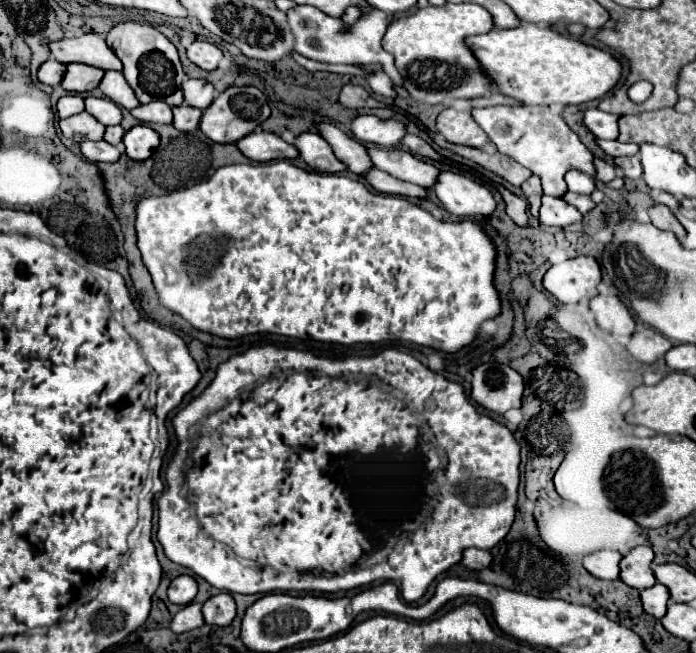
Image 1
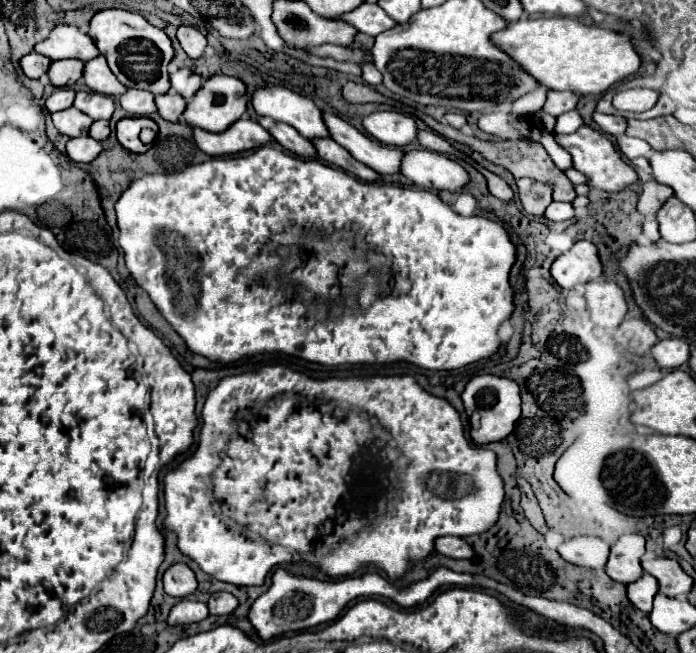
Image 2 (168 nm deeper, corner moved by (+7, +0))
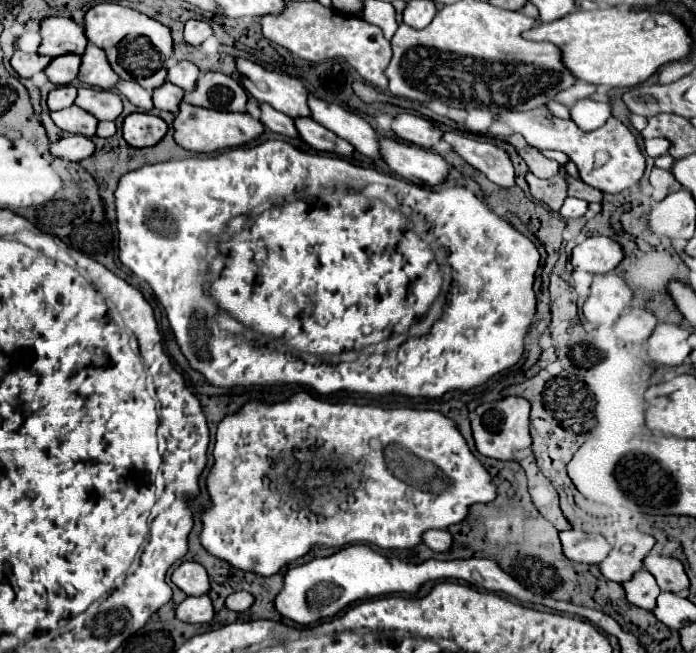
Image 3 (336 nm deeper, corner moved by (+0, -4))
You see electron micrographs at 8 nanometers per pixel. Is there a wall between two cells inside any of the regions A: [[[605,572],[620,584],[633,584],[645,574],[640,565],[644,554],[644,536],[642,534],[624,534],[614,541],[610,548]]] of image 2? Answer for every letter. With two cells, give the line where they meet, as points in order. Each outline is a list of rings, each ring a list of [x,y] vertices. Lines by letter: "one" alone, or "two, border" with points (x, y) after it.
A: one

